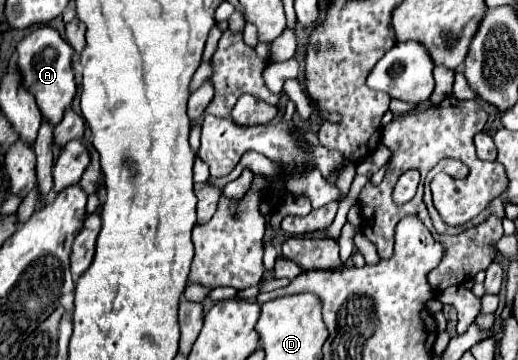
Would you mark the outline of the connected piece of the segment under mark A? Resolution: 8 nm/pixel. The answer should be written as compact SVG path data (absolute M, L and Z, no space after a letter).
M40 26L38 30L24 36L18 44L18 68L22 72L22 84L36 96L42 114L54 126L62 120L66 108L72 104L76 96L72 56L74 56L72 46L60 36L58 30L50 26Z

